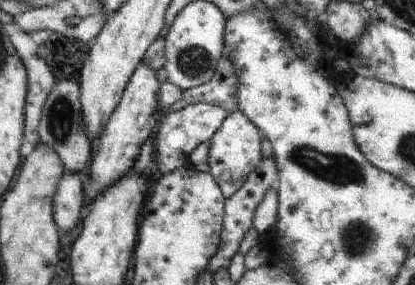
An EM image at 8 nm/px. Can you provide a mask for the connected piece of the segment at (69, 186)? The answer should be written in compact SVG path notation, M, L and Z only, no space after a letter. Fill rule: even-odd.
M64 172L59 187L53 195L53 219L62 231L71 231L81 219L81 209L85 201L83 183L78 173Z

